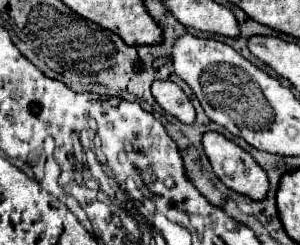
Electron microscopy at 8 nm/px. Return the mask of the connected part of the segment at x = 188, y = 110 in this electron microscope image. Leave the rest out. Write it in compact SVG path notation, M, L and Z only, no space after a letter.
M164 80L152 82L152 96L156 98L156 102L160 104L160 108L164 112L172 114L180 122L184 122L184 124L194 122L194 118L196 118L194 106L188 100L188 96L174 82L164 82Z

